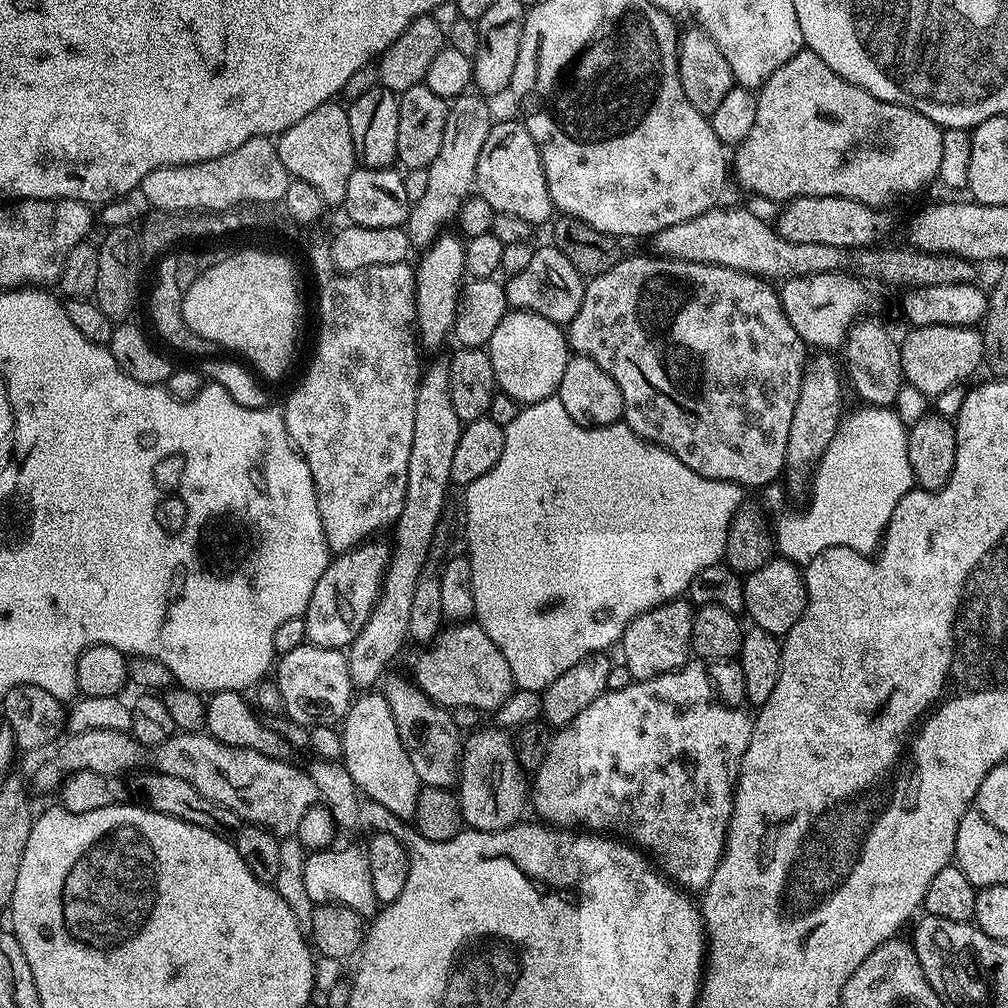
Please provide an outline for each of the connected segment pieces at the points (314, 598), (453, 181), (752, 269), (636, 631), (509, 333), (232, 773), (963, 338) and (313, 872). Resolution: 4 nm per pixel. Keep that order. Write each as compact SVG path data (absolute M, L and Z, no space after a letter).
M376 538L329 559L322 578L318 578L318 586L314 586L314 594L310 594L308 608L304 611L307 643L316 644L320 648L347 649L352 640L358 638L374 610L389 563L389 545L379 544Z
M469 90L457 96L448 106L446 118L446 134L442 134L442 147L438 150L438 158L428 169L430 183L426 186L426 194L411 205L406 231L413 245L427 246L432 243L444 219L455 213L462 202L473 191L478 170L478 154L482 154L482 145L486 143L486 134L490 134L494 123L492 108L484 100L479 91Z
M717 206L709 212L698 214L698 218L690 218L686 222L678 222L678 226L670 226L666 230L657 232L654 237L656 243L655 251L661 257L673 260L689 260L695 264L717 264L733 268L739 272L748 272L751 276L767 278L772 282L783 282L789 276L813 276L823 272L834 272L843 269L844 264L852 260L853 253L846 248L838 246L822 246L810 242L790 242L780 236L771 223L762 218L754 218L753 214L747 212L744 206L738 208L724 208Z
M677 598L638 614L628 623L622 637L622 663L630 670L633 681L649 680L688 663L692 652L693 615L693 605L687 599Z
M510 310L502 318L502 322L498 322L494 334L490 334L486 351L490 358L490 366L494 366L497 389L507 393L508 396L518 401L521 406L553 399L560 391L562 374L566 370L570 359L568 337L561 325L550 322L550 318L542 318L542 314L519 310Z
M177 731L163 744L163 752L163 772L190 782L198 794L210 798L210 802L218 802L218 806L226 806L226 810L234 810L241 821L259 824L281 838L291 837L298 822L302 822L302 814L317 807L316 783L305 769L303 772L295 768L288 760L266 758L266 754L254 750L226 746L203 731Z
M922 326L913 327L905 340L899 341L902 370L907 387L917 388L922 395L935 398L946 390L963 385L980 364L985 363L984 337L975 327L962 326Z
M327 848L311 851L304 859L303 882L313 905L336 904L354 910L365 920L375 919L380 903L374 894L367 853L356 848Z

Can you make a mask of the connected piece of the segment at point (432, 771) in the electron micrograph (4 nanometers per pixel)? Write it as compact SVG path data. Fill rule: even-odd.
M409 679L392 680L386 684L383 685L382 694L390 706L390 714L394 714L394 726L398 726L398 738L402 738L406 754L410 754L410 762L414 762L414 774L418 774L421 785L451 789L458 780L462 755L460 728L452 717L455 715L441 704L435 704Z

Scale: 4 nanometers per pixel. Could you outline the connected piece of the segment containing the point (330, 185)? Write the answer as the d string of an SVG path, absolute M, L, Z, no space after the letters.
M329 102L310 110L302 122L294 122L285 132L281 132L275 141L278 158L286 166L289 177L310 182L324 198L325 205L343 205L346 194L346 182L350 174L358 167L354 142L350 138L350 118L348 109L340 102Z

